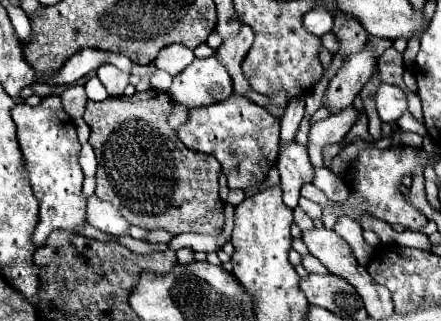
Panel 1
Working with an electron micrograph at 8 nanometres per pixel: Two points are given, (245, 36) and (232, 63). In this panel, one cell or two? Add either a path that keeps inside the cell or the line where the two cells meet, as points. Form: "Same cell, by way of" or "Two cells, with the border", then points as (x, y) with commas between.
Same cell, by way of (248, 43)

